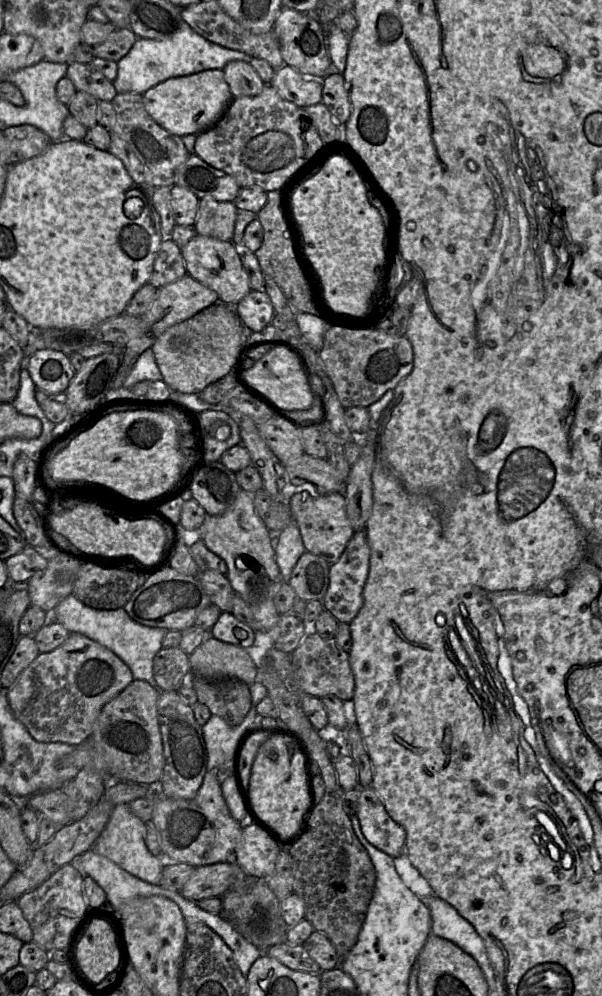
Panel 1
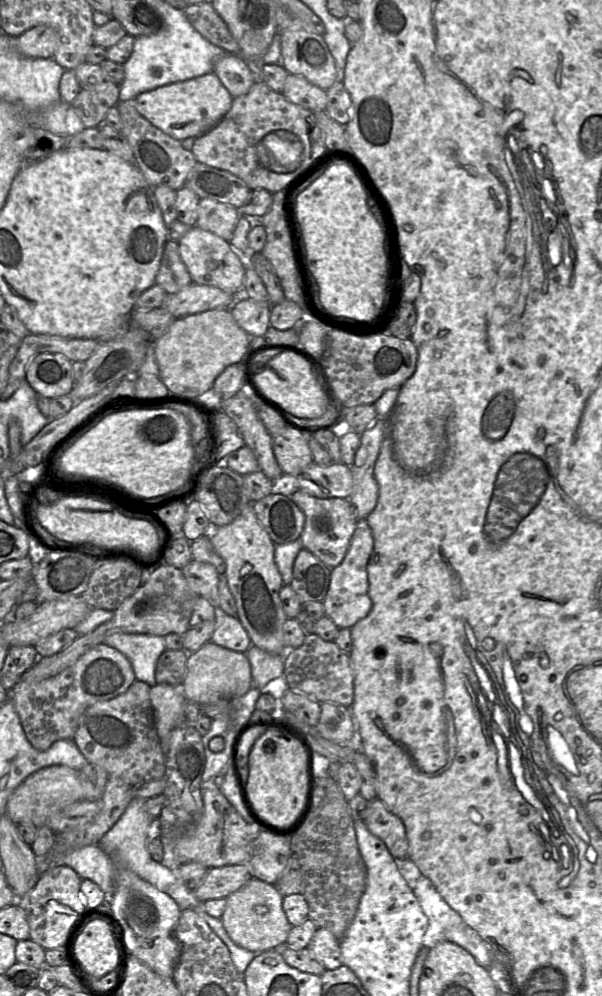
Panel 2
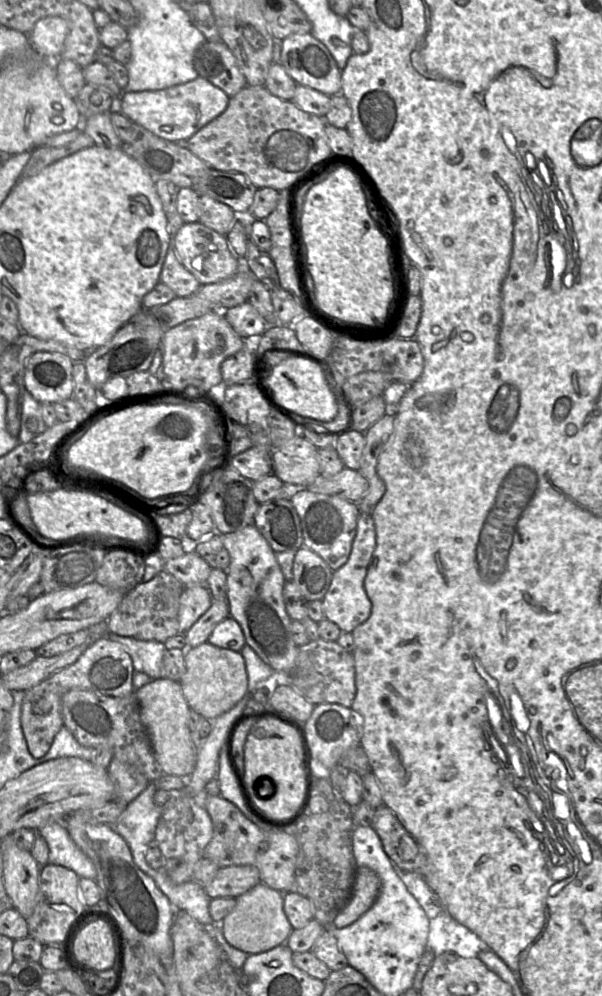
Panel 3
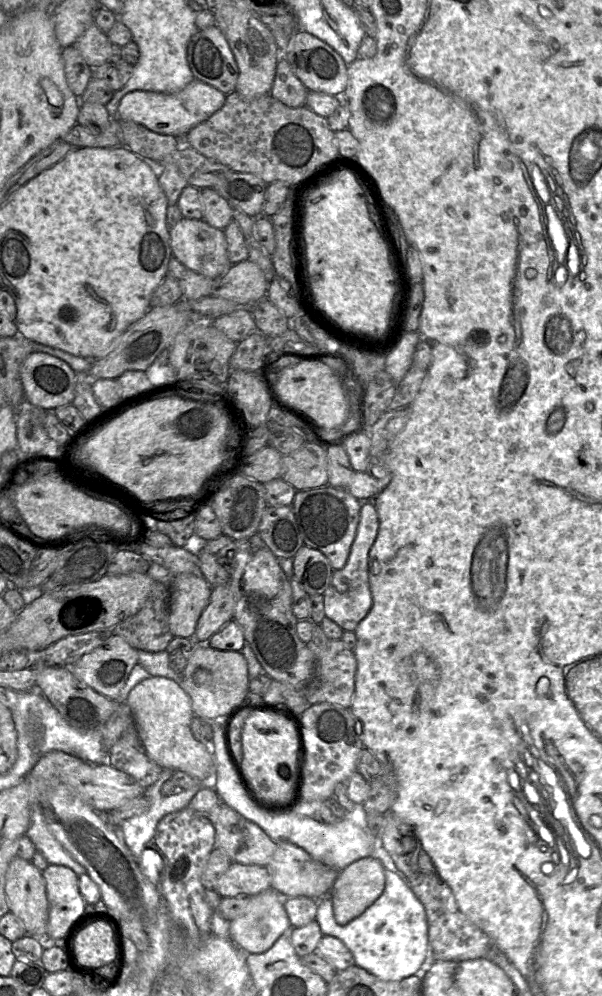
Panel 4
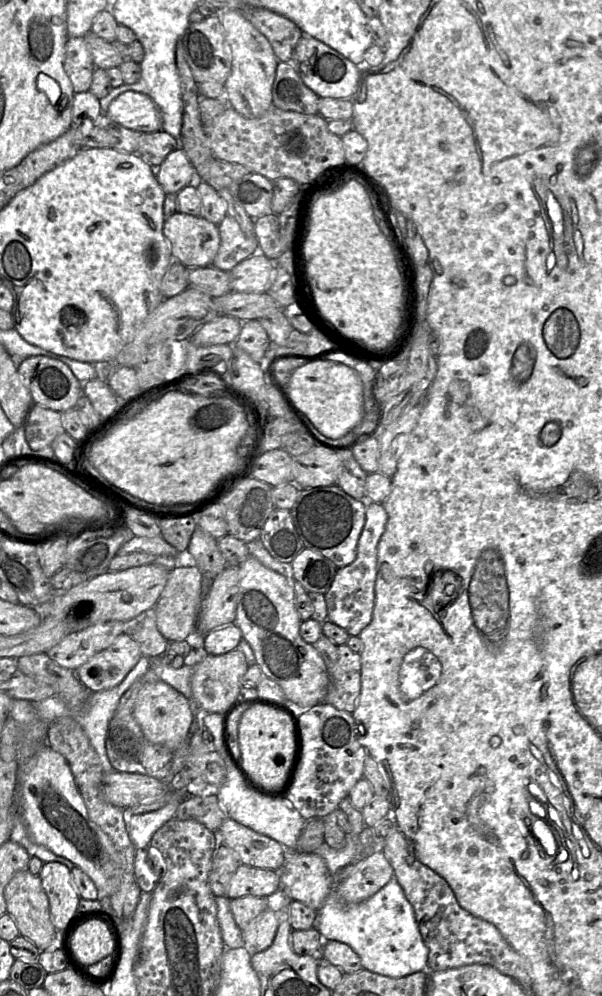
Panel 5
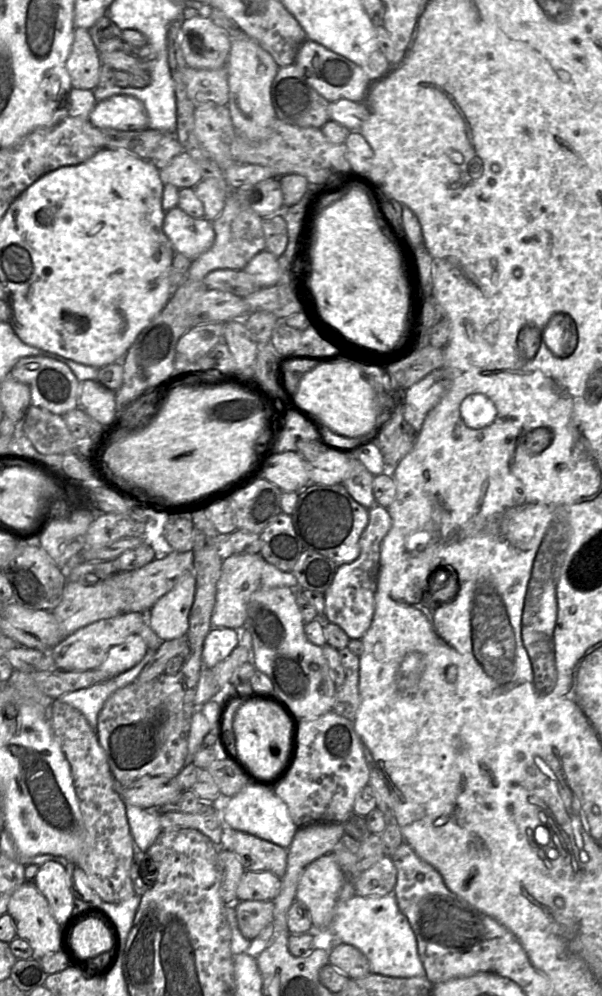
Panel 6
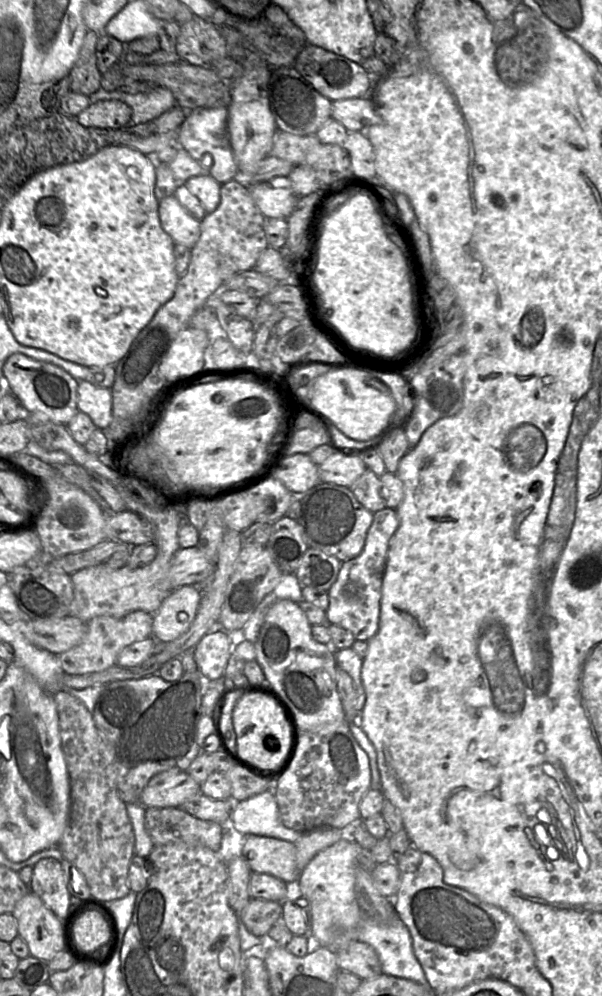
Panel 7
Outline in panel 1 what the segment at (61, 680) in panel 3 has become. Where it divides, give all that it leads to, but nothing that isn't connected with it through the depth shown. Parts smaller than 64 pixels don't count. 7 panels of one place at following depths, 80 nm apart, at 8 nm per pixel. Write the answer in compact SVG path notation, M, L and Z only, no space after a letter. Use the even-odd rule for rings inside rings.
M70 633L66 641L55 650L49 653L38 654L36 659L22 671L12 687L8 689L7 698L15 718L24 725L34 740L44 743L61 742L72 746L79 746L91 738L93 725L103 706L130 685L133 680L129 667L111 650L80 633Z

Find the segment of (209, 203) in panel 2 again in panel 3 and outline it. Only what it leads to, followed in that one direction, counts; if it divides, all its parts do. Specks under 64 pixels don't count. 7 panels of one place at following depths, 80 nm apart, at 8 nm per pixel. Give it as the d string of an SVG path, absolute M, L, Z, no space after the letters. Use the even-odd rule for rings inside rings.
M200 195L198 203L198 222L224 236L228 234L233 223L240 218L228 205L208 195Z

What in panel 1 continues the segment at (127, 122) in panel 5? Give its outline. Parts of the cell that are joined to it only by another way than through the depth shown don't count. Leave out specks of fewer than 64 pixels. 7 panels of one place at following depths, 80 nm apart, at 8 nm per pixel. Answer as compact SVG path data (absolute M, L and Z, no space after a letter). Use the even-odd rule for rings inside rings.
M222 69L169 78L143 93L146 111L161 127L179 137L200 134L212 127L233 100Z

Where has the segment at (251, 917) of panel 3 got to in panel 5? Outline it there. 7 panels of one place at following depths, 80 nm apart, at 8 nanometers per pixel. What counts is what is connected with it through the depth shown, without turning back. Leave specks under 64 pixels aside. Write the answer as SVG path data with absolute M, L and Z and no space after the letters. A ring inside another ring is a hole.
M268 908L241 930L244 947L251 955L267 949L273 943L277 929L277 914L273 909Z

